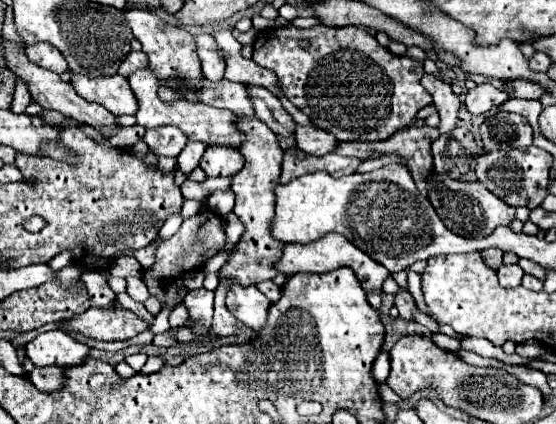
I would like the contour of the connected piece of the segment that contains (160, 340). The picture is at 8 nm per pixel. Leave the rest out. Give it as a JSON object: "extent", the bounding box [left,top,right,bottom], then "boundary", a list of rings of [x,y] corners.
{"extent":[152,328,178,348],"boundary":[[[171,328],[169,331],[156,335],[152,343],[158,347],[165,348],[176,346],[178,343],[174,337],[176,330],[176,328]]]}

